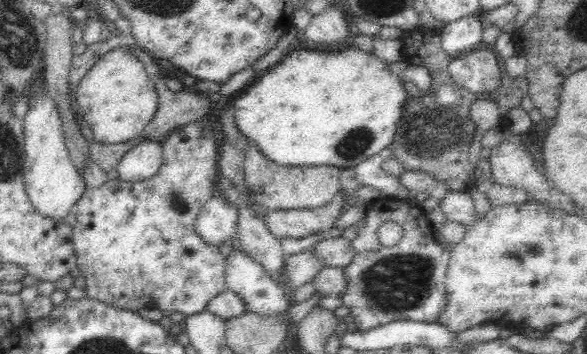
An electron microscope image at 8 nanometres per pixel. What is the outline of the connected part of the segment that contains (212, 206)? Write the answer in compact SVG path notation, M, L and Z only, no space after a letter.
M215 193L203 203L195 223L197 235L208 245L219 248L236 234L235 207Z

